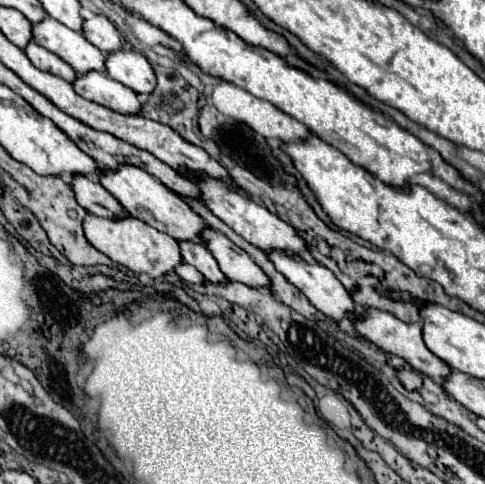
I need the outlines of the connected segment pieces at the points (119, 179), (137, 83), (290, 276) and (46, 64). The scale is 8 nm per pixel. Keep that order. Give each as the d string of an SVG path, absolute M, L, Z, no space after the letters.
M119 165L117 171L111 169L101 169L99 173L99 183L123 205L123 209L129 213L129 217L135 217L167 235L173 239L181 241L201 241L199 231L205 227L205 221L187 205L183 203L181 197L177 197L171 189L167 189L159 179L151 177L147 171L135 165Z
M135 49L111 51L105 55L105 73L133 89L135 93L151 93L155 89L155 73L145 55Z
M279 249L277 251L269 251L265 255L289 283L293 283L323 315L331 317L333 321L347 319L347 317L343 317L343 313L347 313L347 309L357 309L357 305L353 303L353 299L349 297L349 293L345 291L341 281L325 265L321 265L317 261L307 261L307 259L299 257L299 255L287 255L285 251L279 251Z
M31 41L31 43L27 43L27 47L23 51L37 69L47 71L47 73L55 73L57 77L63 77L69 83L75 79L75 71L63 59L59 59L55 53L47 51L45 47Z

